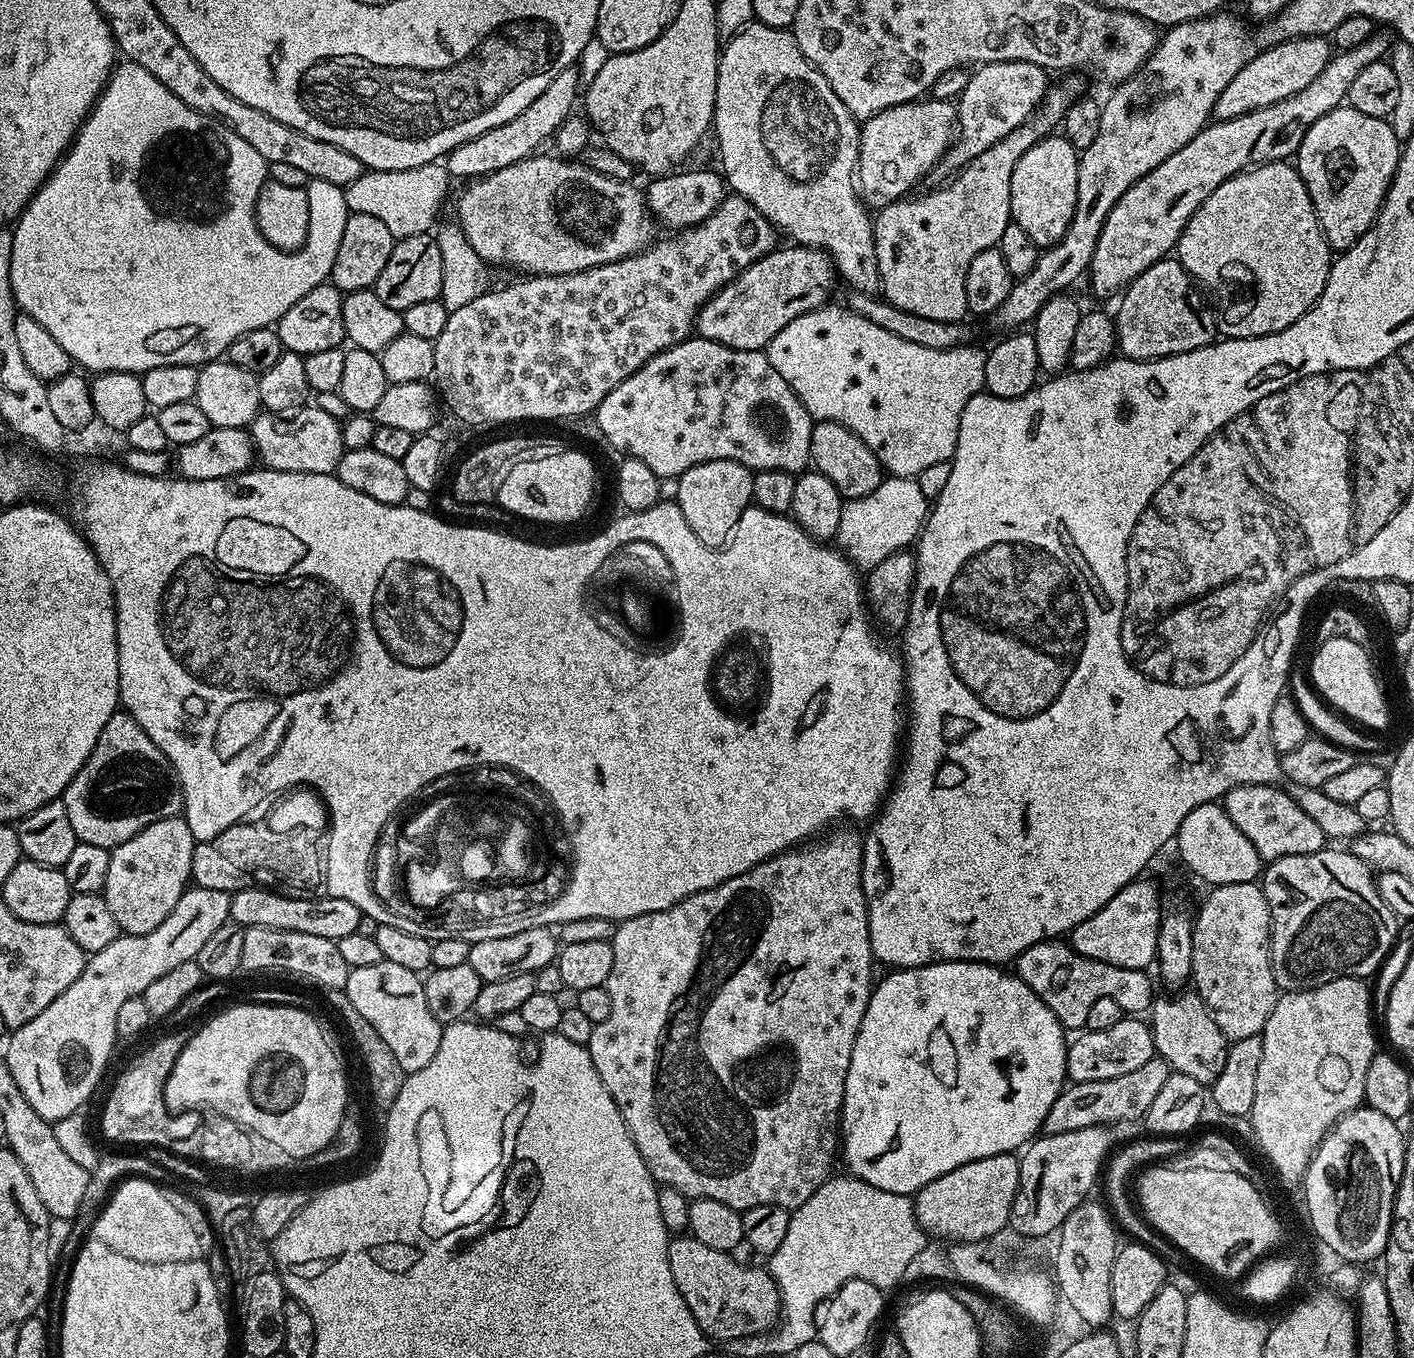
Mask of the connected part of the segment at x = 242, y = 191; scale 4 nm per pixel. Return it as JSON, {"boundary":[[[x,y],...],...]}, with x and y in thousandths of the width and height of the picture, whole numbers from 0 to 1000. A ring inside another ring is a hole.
{"boundary":[[[85,46],[79,51],[76,61],[71,68],[62,85],[57,92],[54,101],[48,108],[48,111],[43,115],[40,124],[21,147],[17,155],[14,157],[8,168],[10,184],[7,187],[7,211],[10,214],[11,226],[15,230],[24,234],[25,237],[31,240],[36,248],[47,258],[50,267],[63,271],[63,275],[72,274],[95,274],[101,275],[112,270],[129,270],[137,268],[144,270],[150,265],[156,264],[161,260],[163,252],[165,249],[171,249],[174,243],[191,242],[196,236],[214,219],[214,216],[219,216],[222,211],[230,208],[235,203],[236,189],[239,188],[239,178],[242,178],[242,169],[245,169],[245,163],[248,158],[245,152],[243,139],[236,137],[236,134],[219,133],[216,139],[219,144],[219,172],[216,180],[209,186],[200,186],[187,177],[180,162],[180,153],[183,141],[190,132],[190,119],[173,105],[168,102],[165,96],[159,91],[149,88],[148,85],[140,84],[140,81],[134,81],[129,72],[123,72],[106,52],[100,52],[100,49],[93,46]]]}

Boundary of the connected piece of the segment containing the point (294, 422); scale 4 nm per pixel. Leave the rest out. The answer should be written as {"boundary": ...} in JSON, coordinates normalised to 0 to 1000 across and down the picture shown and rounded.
{"boundary":[[[216,299],[206,305],[185,305],[178,310],[177,320],[183,341],[197,348],[216,349],[237,348],[245,332],[242,325],[241,310],[229,300]]]}

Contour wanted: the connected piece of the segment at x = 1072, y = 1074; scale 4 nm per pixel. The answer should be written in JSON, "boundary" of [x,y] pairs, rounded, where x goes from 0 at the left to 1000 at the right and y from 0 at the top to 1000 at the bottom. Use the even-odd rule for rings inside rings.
{"boundary":[[[796,750],[791,751],[785,758],[776,760],[764,759],[764,763],[755,770],[755,792],[758,797],[774,797],[774,795],[784,795],[793,794],[793,791],[800,791],[810,785],[818,778],[818,771],[815,764],[815,758],[806,750]]]}

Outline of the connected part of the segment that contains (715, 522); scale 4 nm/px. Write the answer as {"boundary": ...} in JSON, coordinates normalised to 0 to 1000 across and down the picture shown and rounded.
{"boundary":[[[518,339],[496,340],[482,348],[477,370],[482,376],[482,381],[485,381],[485,387],[491,390],[494,399],[506,404],[514,401],[522,381],[532,371],[533,350],[532,345]]]}

